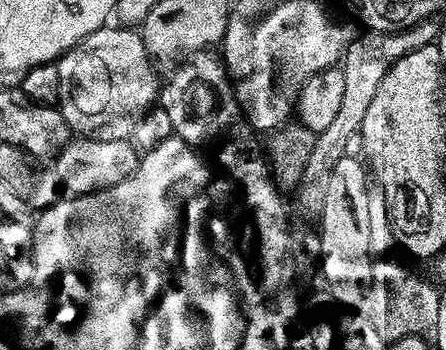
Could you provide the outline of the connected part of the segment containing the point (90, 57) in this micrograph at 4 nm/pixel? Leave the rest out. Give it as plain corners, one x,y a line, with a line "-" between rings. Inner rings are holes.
131,27
111,28
93,31
57,62
61,75
57,107
72,134
88,141
128,140
133,127
156,104
161,88
142,32

